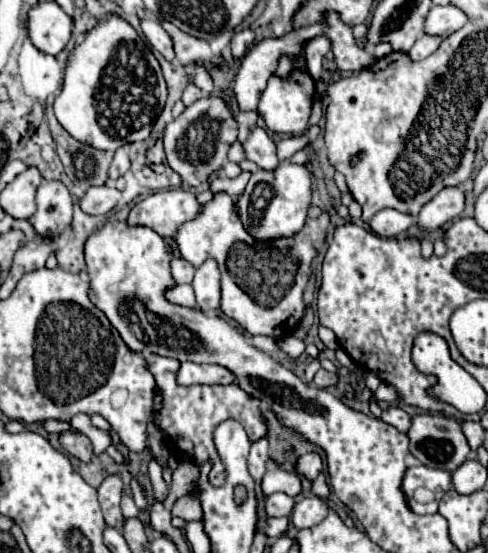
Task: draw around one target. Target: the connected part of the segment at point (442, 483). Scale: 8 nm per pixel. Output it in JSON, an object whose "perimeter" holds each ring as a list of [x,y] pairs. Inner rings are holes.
{"perimeter":[[[410,466],[402,480],[402,490],[414,514],[436,514],[442,494],[452,488],[450,474],[428,466]]]}

